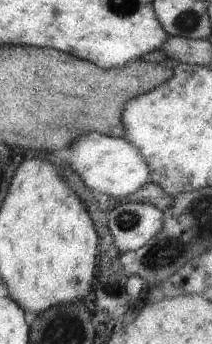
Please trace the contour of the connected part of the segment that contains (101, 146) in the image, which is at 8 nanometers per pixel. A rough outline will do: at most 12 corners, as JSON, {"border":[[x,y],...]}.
{"border":[[85,133],[71,167],[98,194],[133,194],[153,181],[125,137]]}

